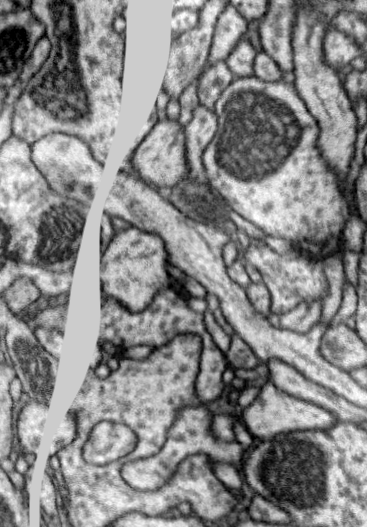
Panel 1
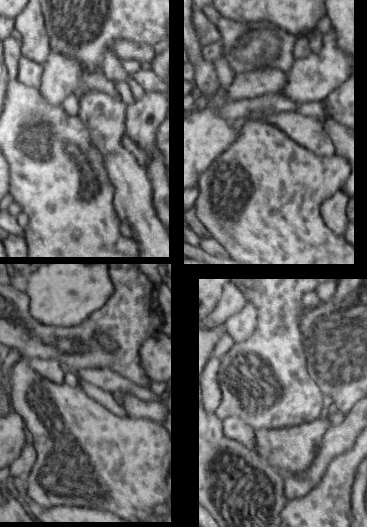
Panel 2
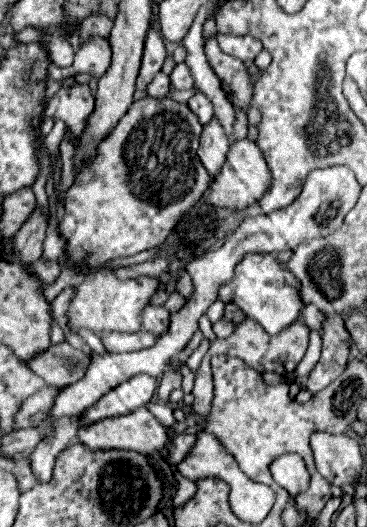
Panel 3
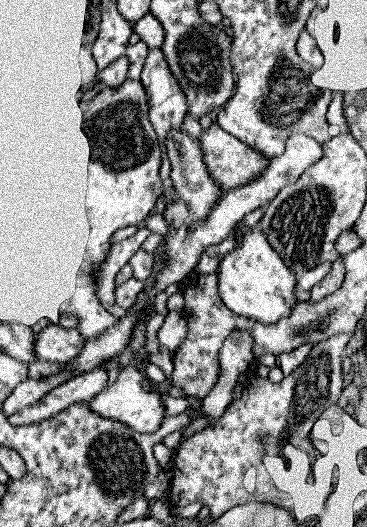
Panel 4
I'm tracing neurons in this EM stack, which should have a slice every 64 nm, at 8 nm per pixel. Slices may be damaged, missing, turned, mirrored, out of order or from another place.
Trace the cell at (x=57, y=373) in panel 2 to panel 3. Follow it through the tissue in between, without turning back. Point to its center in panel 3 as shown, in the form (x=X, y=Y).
(x=347, y=270)

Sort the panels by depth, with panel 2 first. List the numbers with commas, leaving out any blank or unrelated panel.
2, 4, 1, 3

